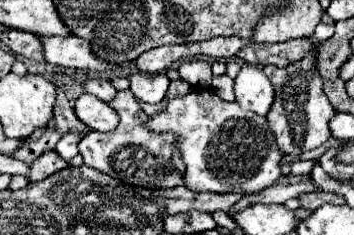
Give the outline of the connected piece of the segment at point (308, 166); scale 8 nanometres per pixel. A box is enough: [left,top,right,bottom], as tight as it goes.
[291,160,317,176]

